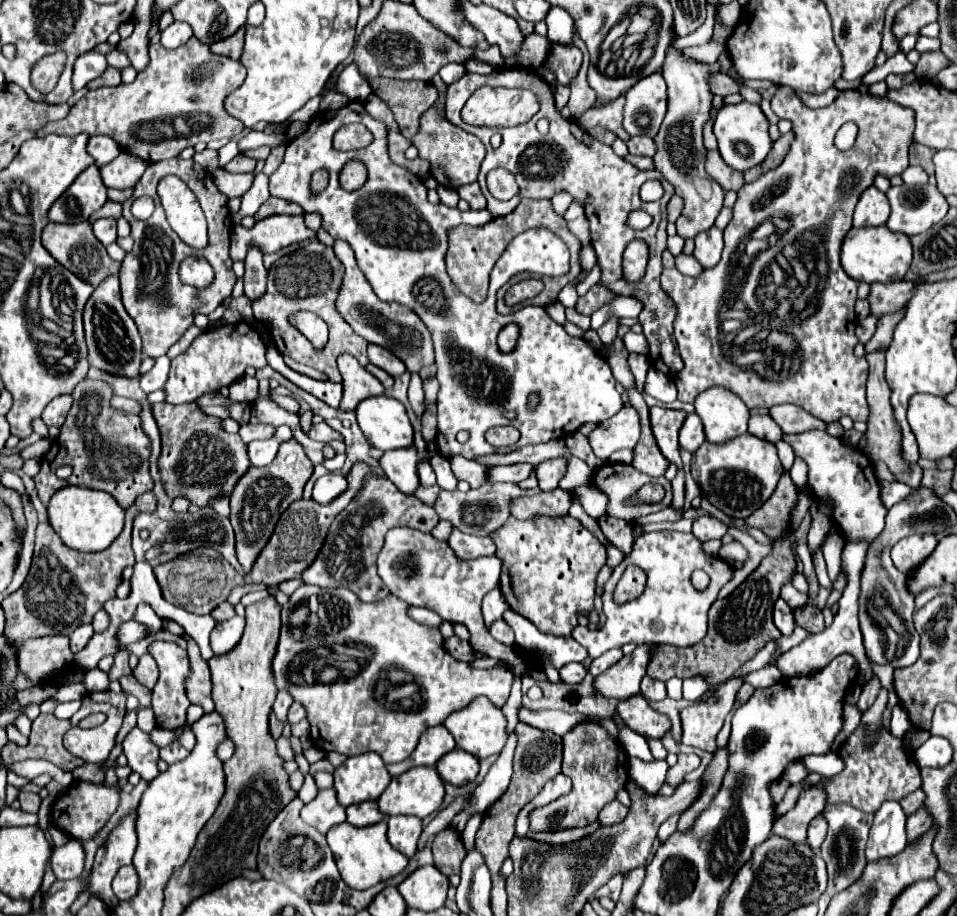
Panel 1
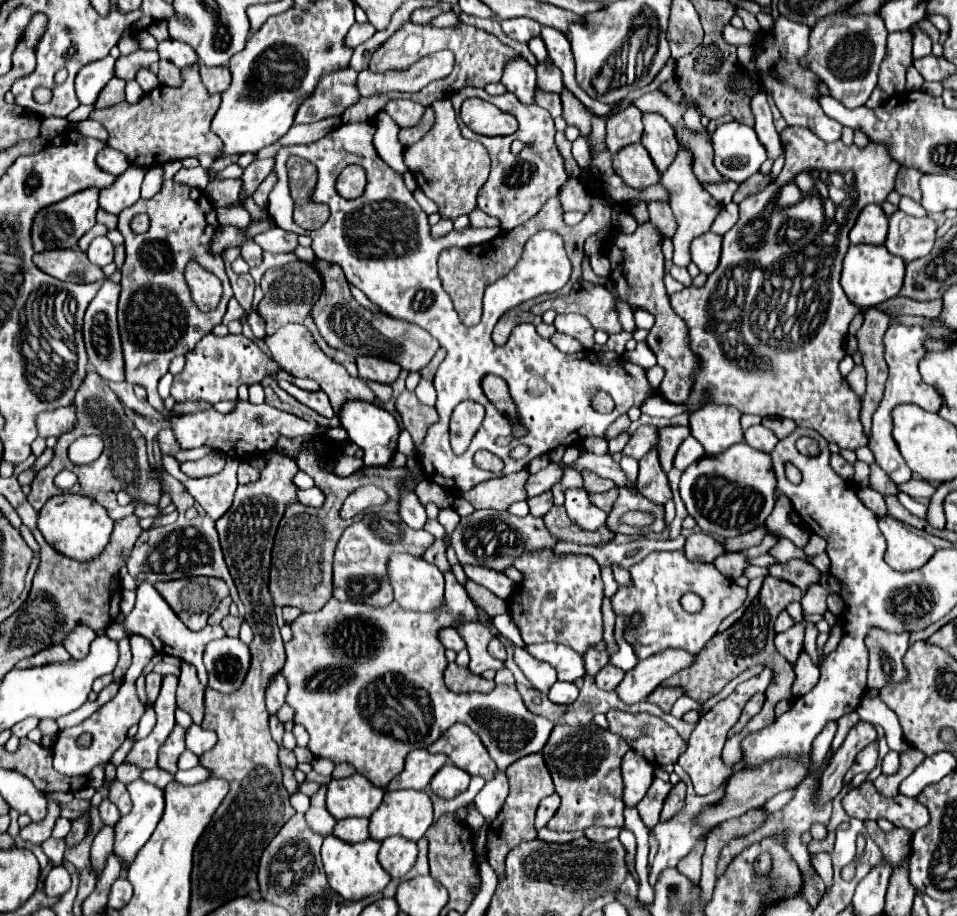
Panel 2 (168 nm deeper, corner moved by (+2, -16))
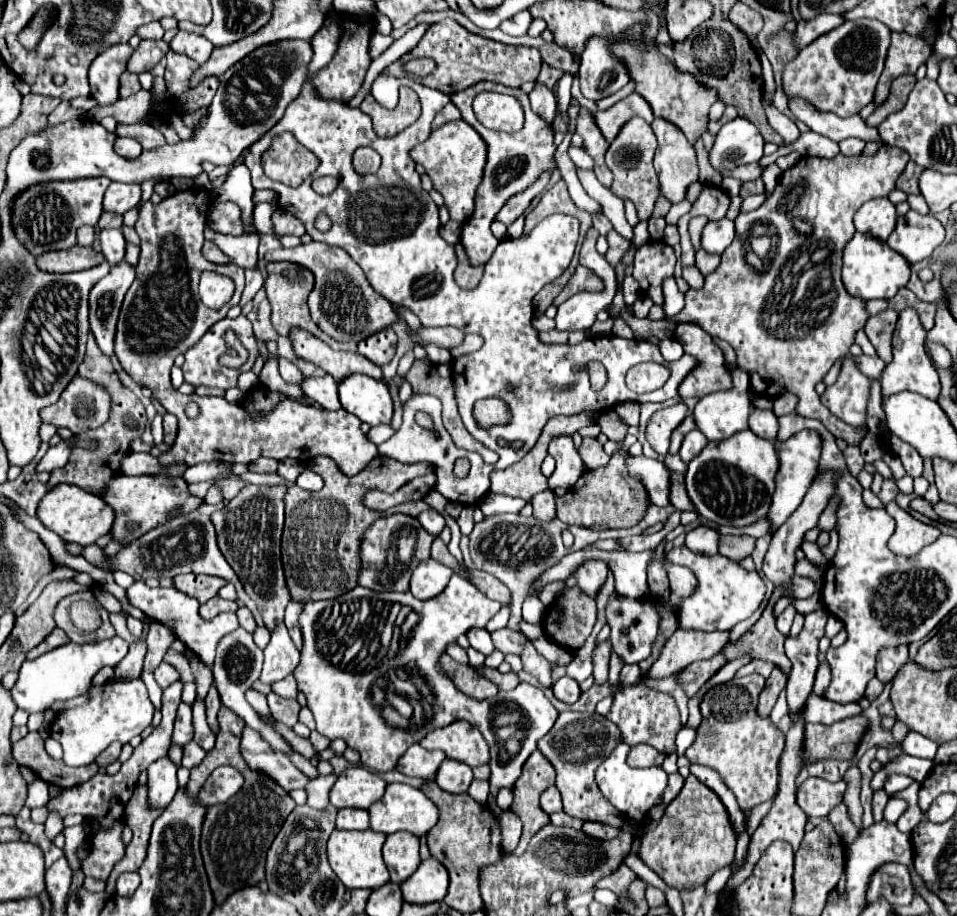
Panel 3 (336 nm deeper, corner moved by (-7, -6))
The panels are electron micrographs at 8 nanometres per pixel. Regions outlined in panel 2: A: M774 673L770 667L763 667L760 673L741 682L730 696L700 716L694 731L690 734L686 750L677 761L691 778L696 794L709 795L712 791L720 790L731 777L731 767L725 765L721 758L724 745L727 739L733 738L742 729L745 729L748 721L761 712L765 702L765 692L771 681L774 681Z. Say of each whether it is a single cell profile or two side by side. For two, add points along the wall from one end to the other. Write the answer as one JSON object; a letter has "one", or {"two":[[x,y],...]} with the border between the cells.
{"A":{"two":[[764,693],[756,693],[743,706],[739,718],[729,729],[726,735],[727,738]]}}

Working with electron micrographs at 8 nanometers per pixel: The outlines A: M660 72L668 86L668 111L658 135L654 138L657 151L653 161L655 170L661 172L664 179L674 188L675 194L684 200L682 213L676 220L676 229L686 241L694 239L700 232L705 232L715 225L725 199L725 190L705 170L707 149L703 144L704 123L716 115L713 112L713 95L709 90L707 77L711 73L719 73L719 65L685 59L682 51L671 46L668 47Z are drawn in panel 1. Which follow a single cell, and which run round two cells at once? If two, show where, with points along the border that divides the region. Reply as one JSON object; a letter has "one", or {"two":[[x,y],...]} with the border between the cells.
{"A":"one"}

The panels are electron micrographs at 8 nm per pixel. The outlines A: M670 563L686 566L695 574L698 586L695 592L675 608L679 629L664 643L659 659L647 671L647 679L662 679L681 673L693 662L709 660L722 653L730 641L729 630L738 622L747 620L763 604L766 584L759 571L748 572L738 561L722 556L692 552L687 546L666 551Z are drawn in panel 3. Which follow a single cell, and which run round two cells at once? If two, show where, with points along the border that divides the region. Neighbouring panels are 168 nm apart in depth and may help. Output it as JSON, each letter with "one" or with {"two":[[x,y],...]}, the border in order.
{"A":{"two":[[679,629],[690,628],[704,631],[726,629],[728,631]]}}

